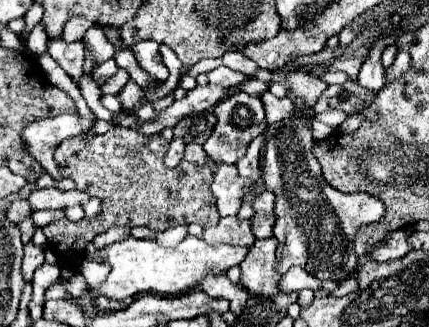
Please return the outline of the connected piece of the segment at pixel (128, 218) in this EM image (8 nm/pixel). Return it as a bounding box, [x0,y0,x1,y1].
[44,126,220,264]

